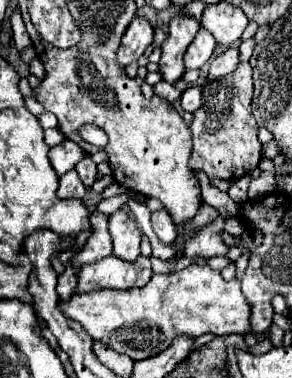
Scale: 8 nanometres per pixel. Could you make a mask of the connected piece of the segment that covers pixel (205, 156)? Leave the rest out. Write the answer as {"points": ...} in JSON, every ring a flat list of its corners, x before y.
{"points":[[247,62,239,64,231,76,223,76,223,80,213,80,203,88,203,106,193,114,191,134,193,134,193,154,191,168,203,170,207,178,223,178,237,180,243,174,255,170,261,162,261,142,257,138,259,126,251,112,253,100,253,80,251,66]]}

